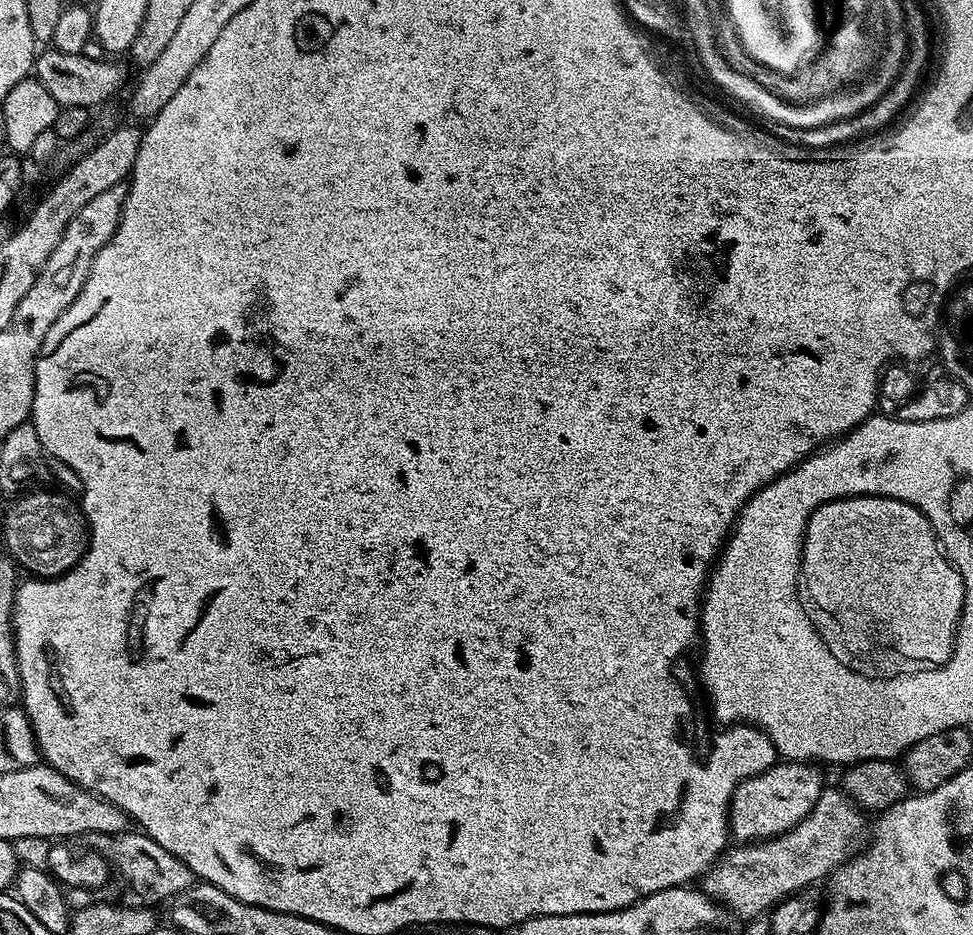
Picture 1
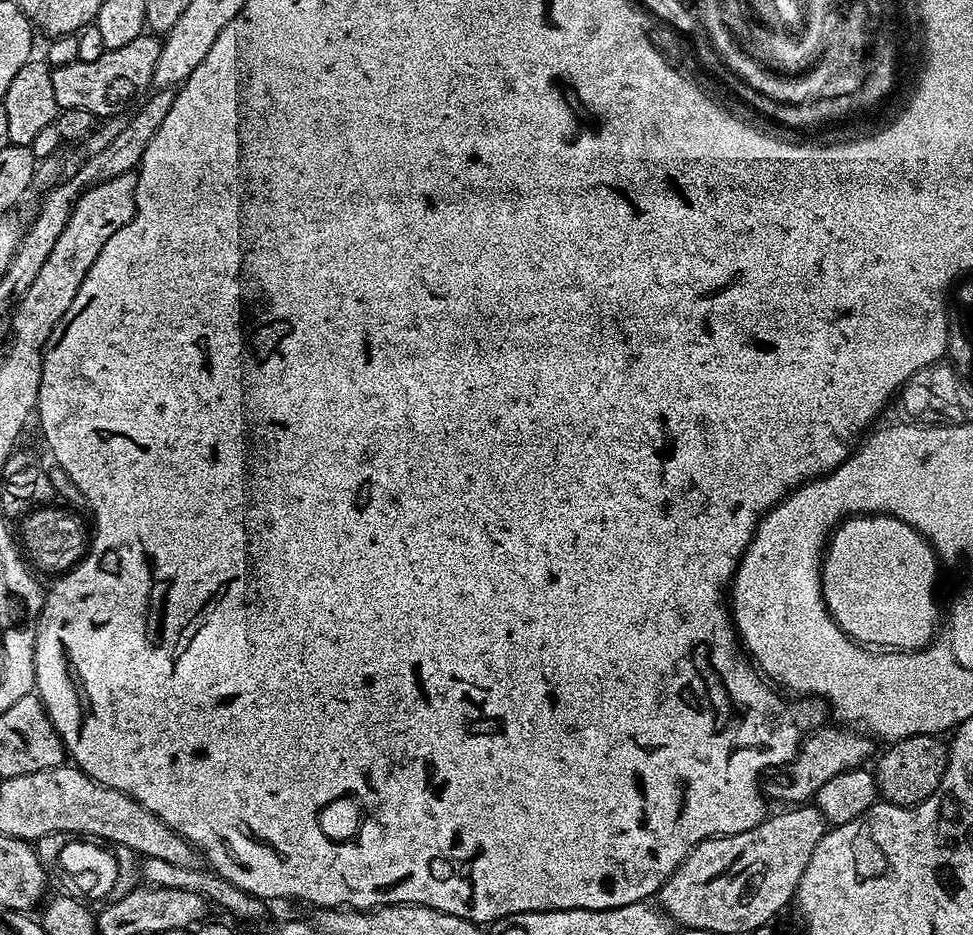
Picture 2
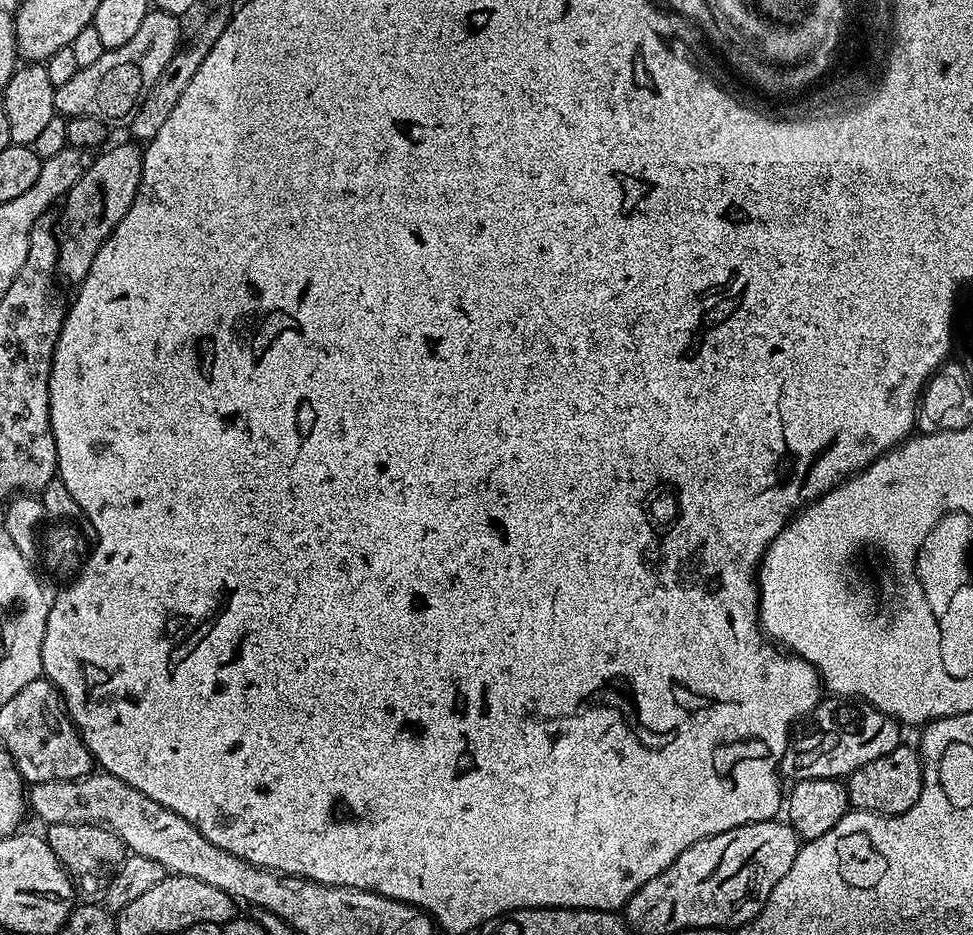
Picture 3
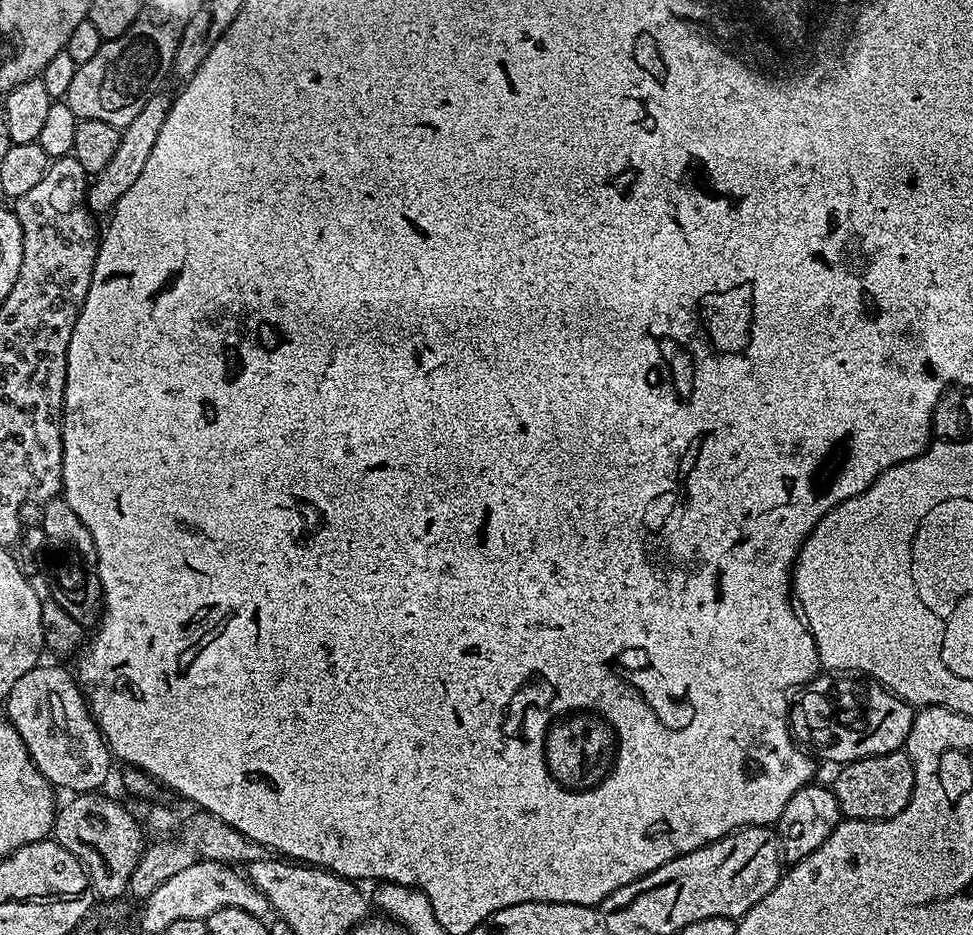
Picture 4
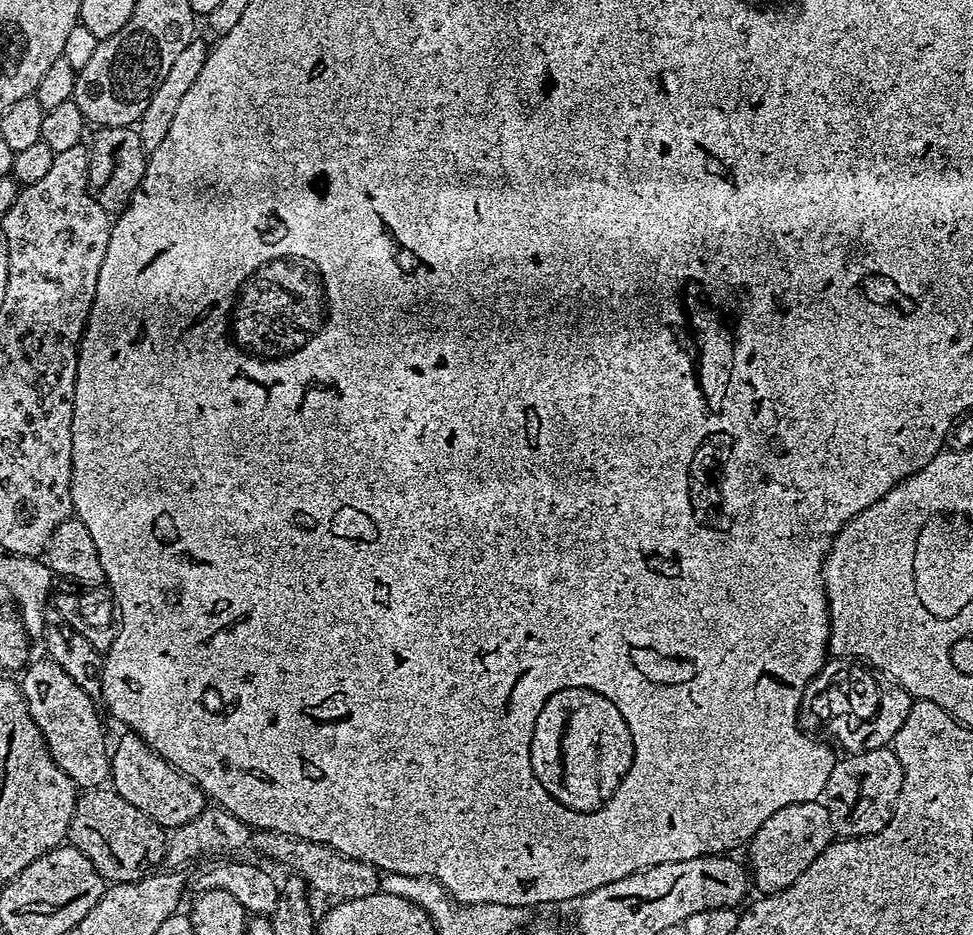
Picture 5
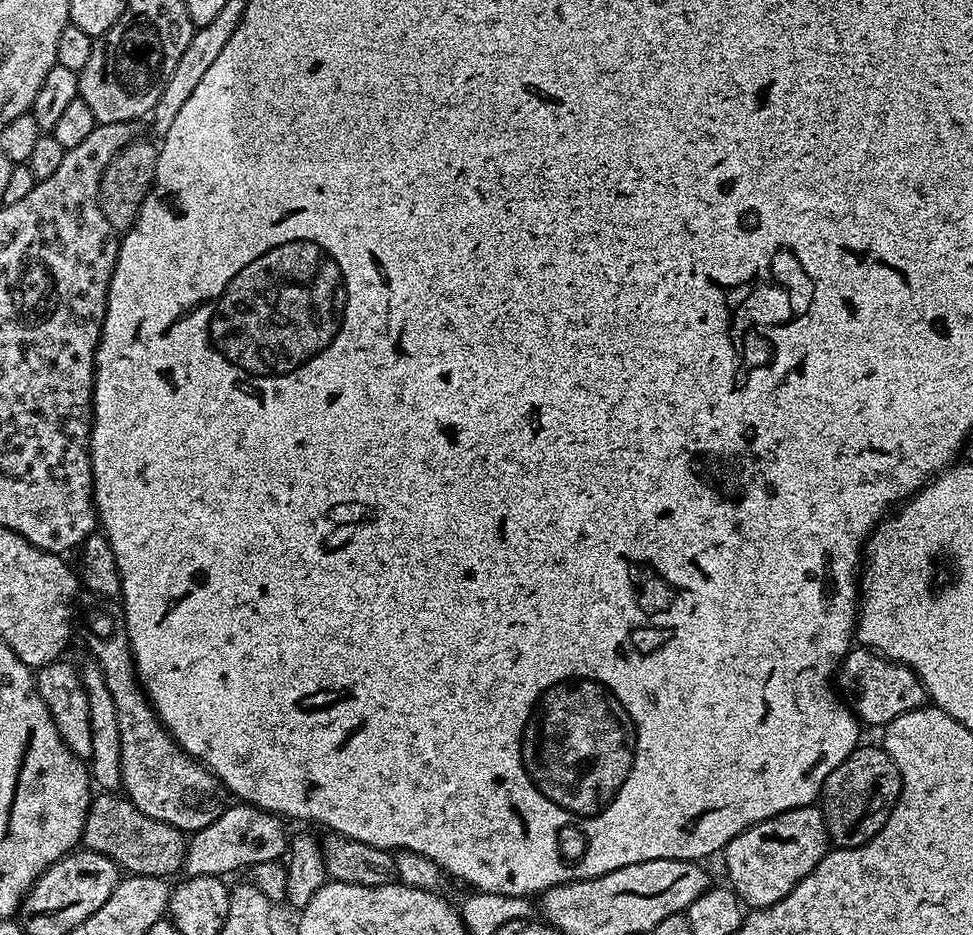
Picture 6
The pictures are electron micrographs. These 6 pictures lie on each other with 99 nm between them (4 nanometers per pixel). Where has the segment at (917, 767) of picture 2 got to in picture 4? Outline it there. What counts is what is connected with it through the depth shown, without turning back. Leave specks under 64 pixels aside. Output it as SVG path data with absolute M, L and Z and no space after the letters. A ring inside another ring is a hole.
M897 750L885 756L867 756L839 769L834 783L841 817L849 820L889 820L907 806L912 797L914 770L907 751Z

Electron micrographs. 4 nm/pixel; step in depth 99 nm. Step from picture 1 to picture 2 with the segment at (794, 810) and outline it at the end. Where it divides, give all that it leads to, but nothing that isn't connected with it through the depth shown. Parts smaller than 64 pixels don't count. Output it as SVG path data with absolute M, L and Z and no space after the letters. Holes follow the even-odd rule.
M820 726L815 729L812 737L805 739L801 743L799 752L783 765L782 770L772 770L763 777L762 791L769 801L785 800L785 805L800 806L811 801L815 797L817 790L834 774L845 772L851 768L859 768L865 763L864 759L872 752L873 741L867 735L859 734L855 736L855 731L839 732L836 728L824 728Z

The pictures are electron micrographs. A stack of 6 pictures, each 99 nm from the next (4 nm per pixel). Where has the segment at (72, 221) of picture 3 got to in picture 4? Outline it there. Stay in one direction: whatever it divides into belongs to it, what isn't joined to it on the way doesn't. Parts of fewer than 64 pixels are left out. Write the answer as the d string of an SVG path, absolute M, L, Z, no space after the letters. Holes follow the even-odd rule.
M163 94L152 96L138 114L138 118L134 118L134 122L130 122L122 129L114 158L106 164L101 172L95 173L94 179L89 183L88 207L92 209L93 213L111 213L116 203L126 194L126 190L130 190L130 186L134 186L134 182L138 182L142 170L146 170L146 162L150 159L150 150L154 150L154 142L158 142L158 134L162 130L162 122L166 122L169 107L169 97L166 98Z

